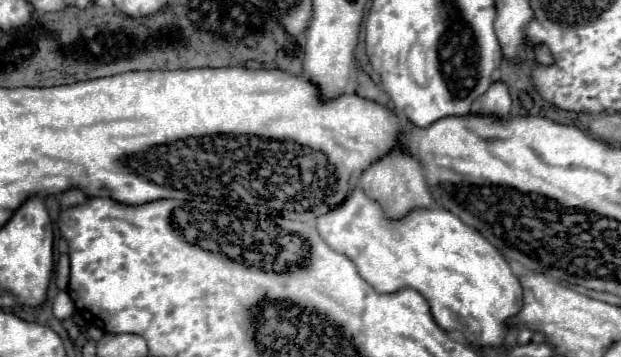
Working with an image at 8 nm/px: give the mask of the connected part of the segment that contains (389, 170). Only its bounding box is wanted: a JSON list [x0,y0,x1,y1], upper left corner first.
[362,151,432,219]

